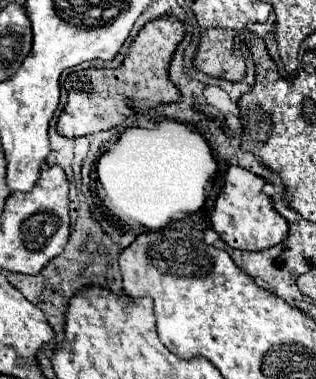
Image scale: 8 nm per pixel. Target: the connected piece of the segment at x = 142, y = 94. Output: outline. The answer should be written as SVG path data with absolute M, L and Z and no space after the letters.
M163 16L151 20L133 40L129 52L117 68L87 68L87 70L71 70L65 80L65 90L69 94L69 102L59 116L57 132L61 136L89 136L101 130L109 130L113 126L123 124L129 116L145 112L149 108L157 108L167 102L177 102L181 98L179 90L167 76L167 68L173 56L173 50L183 40L185 28L173 16Z

